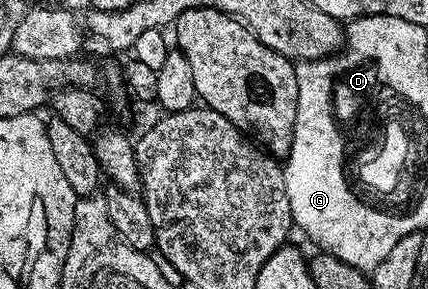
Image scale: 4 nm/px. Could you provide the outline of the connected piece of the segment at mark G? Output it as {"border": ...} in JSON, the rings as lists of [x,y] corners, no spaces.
{"border":[[[322,70],[321,73],[321,87],[318,89],[307,89],[307,81],[300,79],[297,83],[297,123],[295,124],[295,130],[293,131],[293,143],[291,144],[291,151],[289,154],[289,162],[291,161],[291,169],[289,168],[285,172],[285,187],[287,188],[287,194],[289,195],[289,203],[291,204],[291,220],[299,229],[312,241],[313,244],[319,245],[318,247],[324,253],[332,253],[337,255],[337,259],[341,259],[345,263],[349,263],[349,267],[357,267],[364,271],[370,271],[376,269],[378,265],[385,259],[385,255],[389,255],[389,251],[379,251],[379,249],[387,249],[387,247],[397,247],[395,239],[397,237],[359,237],[359,223],[363,219],[363,213],[367,211],[361,211],[359,203],[357,201],[351,201],[351,193],[347,193],[347,189],[343,189],[343,177],[339,177],[339,151],[329,151],[329,153],[319,153],[319,121],[324,126],[331,127],[331,110],[328,109],[328,96],[326,91],[330,89],[331,72]]]}

